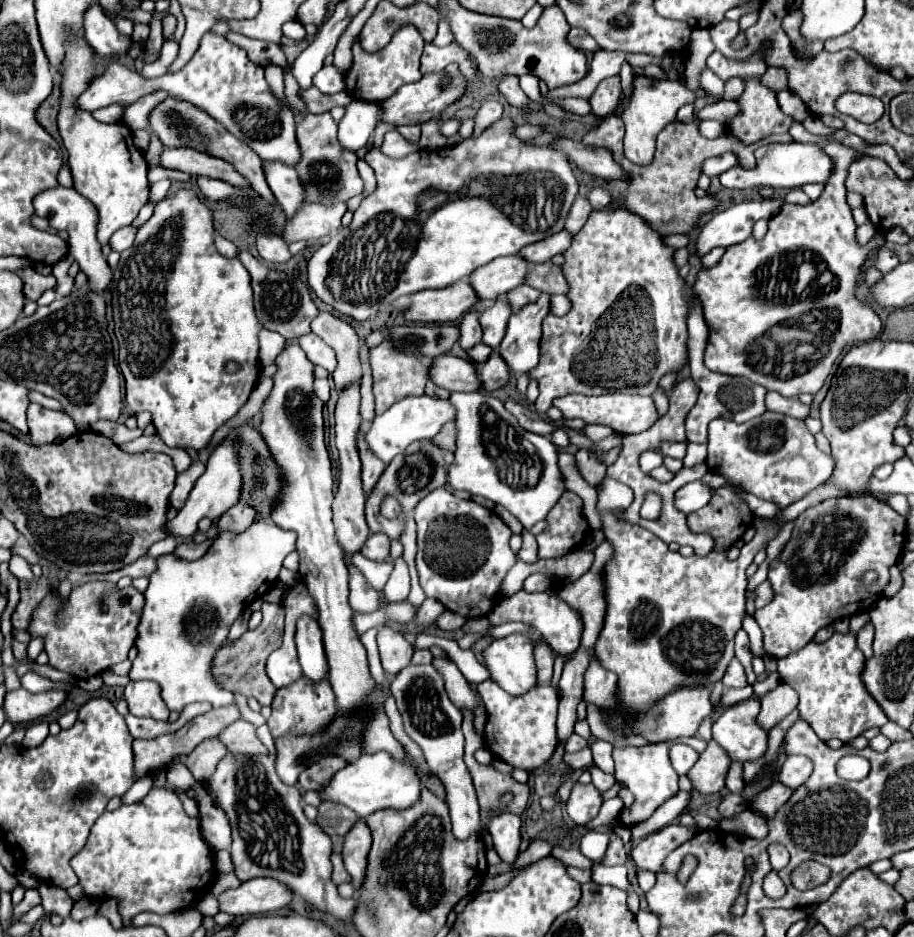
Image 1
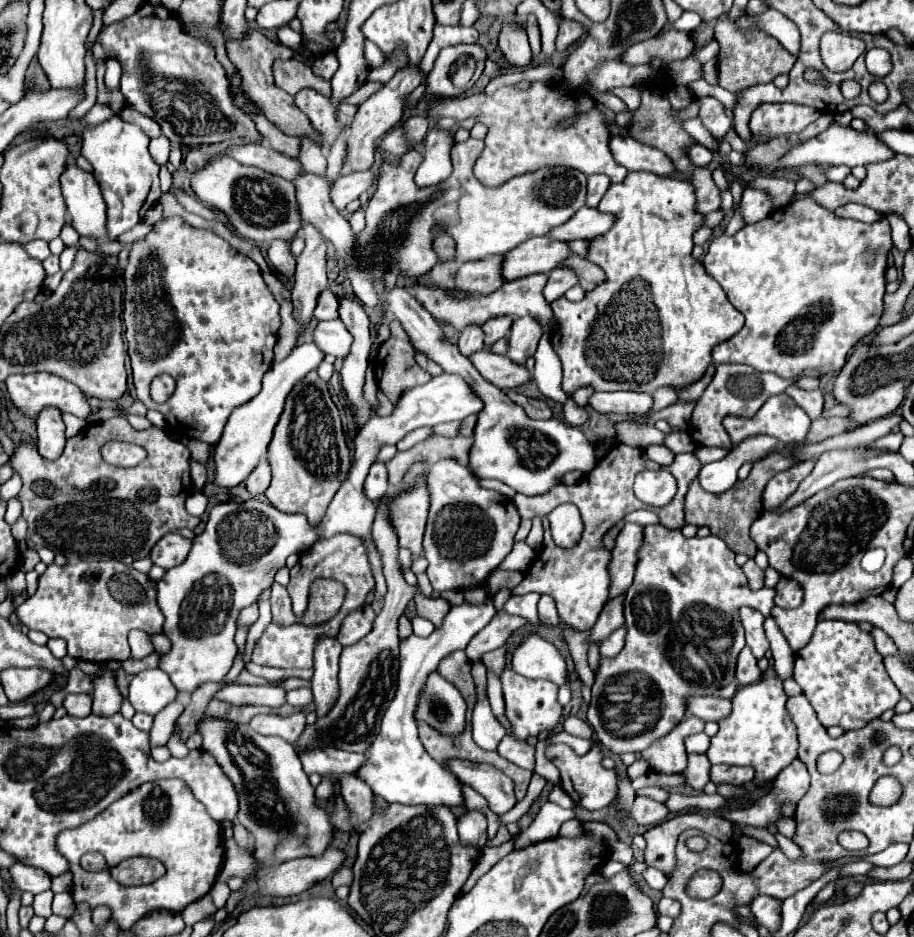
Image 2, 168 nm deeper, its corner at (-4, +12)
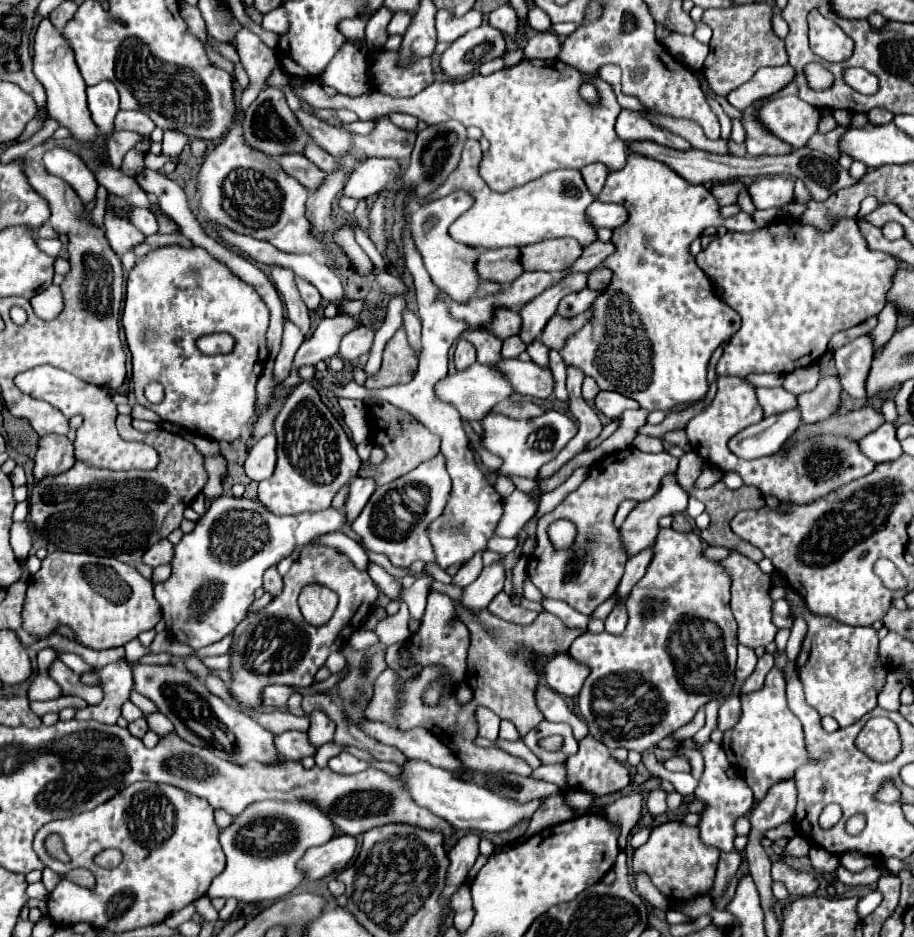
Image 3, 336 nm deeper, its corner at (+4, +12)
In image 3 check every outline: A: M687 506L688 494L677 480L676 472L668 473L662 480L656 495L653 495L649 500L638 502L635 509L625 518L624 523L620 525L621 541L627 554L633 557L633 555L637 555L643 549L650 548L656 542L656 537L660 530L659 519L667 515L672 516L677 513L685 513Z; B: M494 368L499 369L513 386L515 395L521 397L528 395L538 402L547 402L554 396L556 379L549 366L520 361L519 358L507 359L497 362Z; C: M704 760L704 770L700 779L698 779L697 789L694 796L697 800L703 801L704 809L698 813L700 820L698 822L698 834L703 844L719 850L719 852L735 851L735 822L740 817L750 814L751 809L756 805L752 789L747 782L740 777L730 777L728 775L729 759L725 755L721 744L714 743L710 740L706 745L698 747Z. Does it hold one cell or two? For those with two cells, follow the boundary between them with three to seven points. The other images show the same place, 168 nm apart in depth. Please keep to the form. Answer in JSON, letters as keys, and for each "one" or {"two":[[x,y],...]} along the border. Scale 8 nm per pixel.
{"A":"one","B":"one","C":"one"}

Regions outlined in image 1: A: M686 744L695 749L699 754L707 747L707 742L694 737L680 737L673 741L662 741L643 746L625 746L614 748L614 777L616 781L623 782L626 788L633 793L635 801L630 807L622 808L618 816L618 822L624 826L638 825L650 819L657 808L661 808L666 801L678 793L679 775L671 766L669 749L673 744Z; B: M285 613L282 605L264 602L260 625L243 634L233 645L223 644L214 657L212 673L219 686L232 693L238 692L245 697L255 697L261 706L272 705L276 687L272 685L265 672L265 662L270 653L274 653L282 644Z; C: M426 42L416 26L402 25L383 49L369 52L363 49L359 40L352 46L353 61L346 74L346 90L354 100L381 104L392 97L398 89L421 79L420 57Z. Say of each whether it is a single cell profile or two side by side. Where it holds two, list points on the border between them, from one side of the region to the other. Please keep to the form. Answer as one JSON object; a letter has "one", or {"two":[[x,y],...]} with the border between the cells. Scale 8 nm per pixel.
{"A":"one","B":"one","C":"one"}

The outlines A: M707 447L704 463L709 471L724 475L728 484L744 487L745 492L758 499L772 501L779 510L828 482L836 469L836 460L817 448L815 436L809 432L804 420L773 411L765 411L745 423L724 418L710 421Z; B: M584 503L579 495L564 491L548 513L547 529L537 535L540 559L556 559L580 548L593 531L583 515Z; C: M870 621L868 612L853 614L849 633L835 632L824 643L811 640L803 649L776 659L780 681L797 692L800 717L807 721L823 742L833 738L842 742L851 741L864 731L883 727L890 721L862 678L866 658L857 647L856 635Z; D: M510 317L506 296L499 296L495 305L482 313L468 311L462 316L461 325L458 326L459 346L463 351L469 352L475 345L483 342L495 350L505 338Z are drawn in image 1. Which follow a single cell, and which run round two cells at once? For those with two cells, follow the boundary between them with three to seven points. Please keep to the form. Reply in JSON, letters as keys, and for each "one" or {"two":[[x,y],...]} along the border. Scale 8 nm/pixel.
{"A":"one","B":"one","C":"one","D":{"two":[[480,313],[478,323],[481,329],[482,341]]}}

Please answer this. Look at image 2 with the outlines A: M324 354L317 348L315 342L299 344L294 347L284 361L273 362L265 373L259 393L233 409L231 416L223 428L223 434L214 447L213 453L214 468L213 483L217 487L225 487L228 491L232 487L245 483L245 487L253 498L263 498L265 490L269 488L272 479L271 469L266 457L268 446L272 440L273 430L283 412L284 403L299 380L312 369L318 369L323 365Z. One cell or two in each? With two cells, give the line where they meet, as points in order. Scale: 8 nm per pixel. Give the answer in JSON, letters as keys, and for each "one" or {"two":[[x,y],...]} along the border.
{"A":{"two":[[265,456],[248,474],[244,482]]}}

